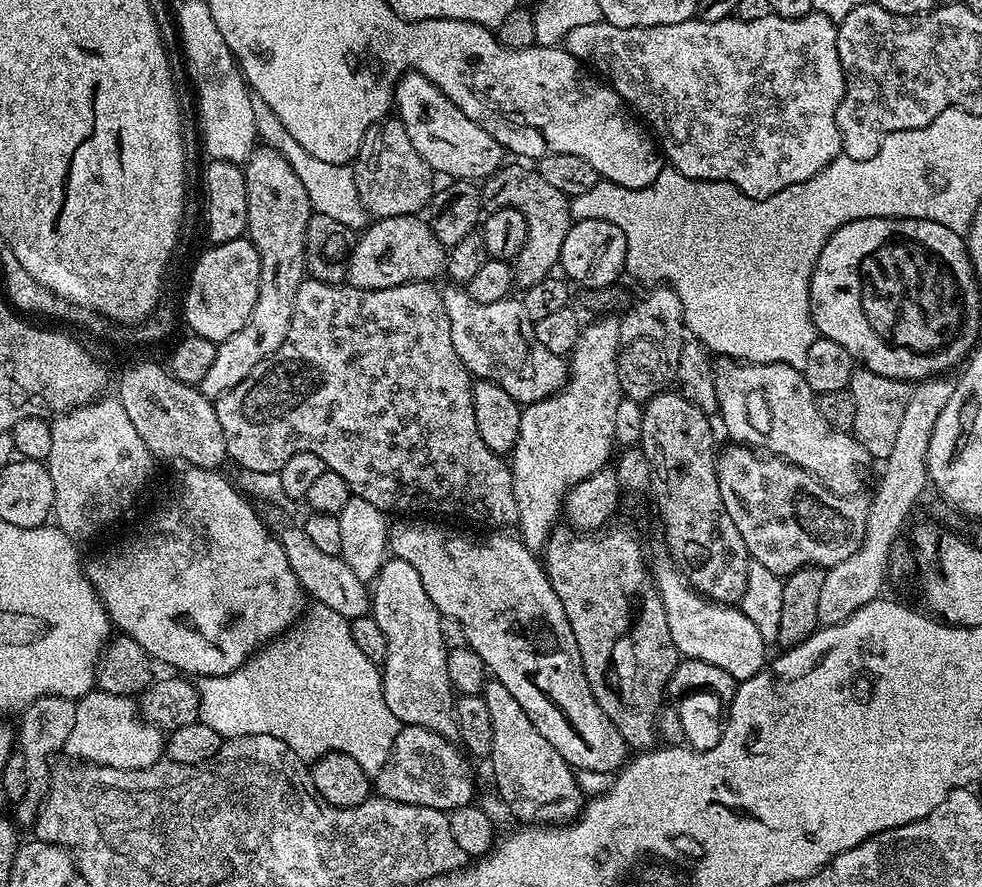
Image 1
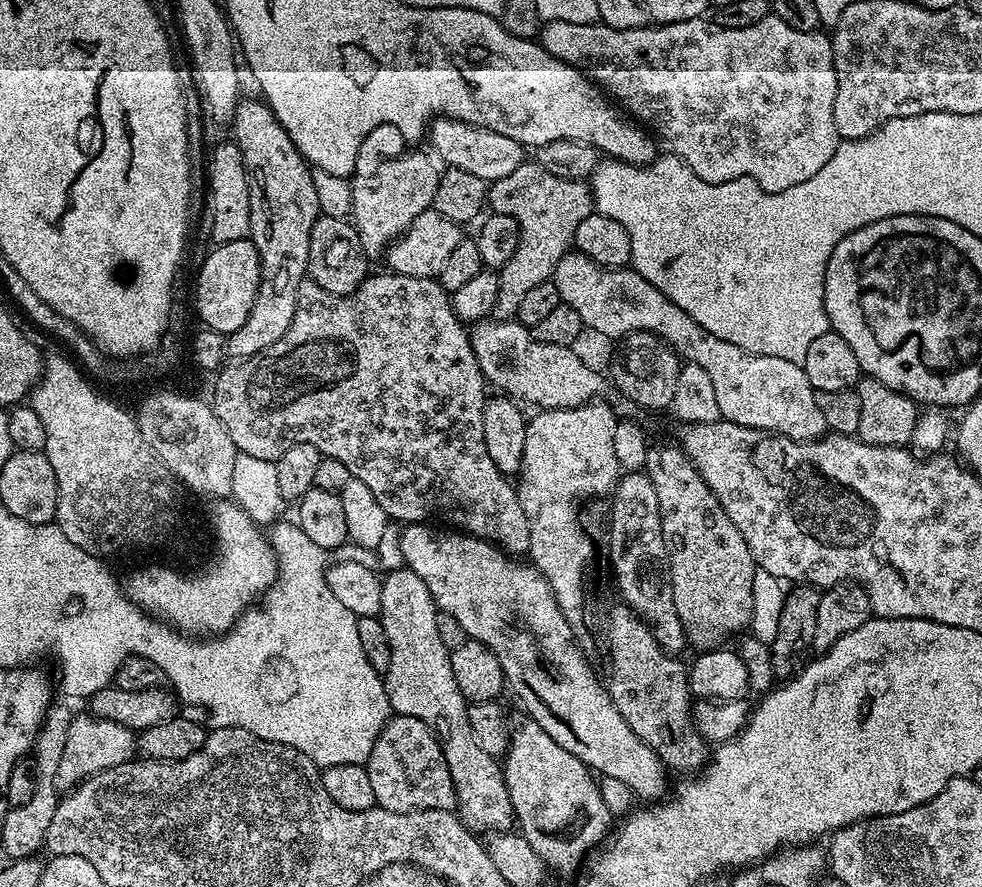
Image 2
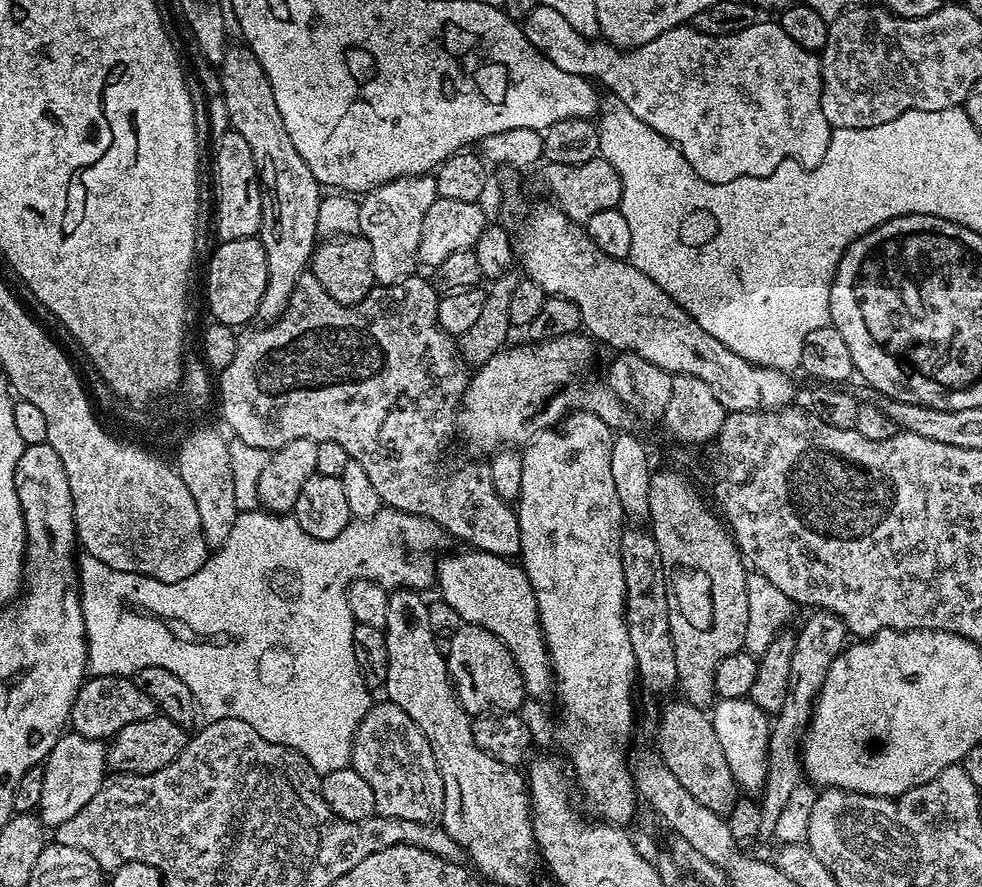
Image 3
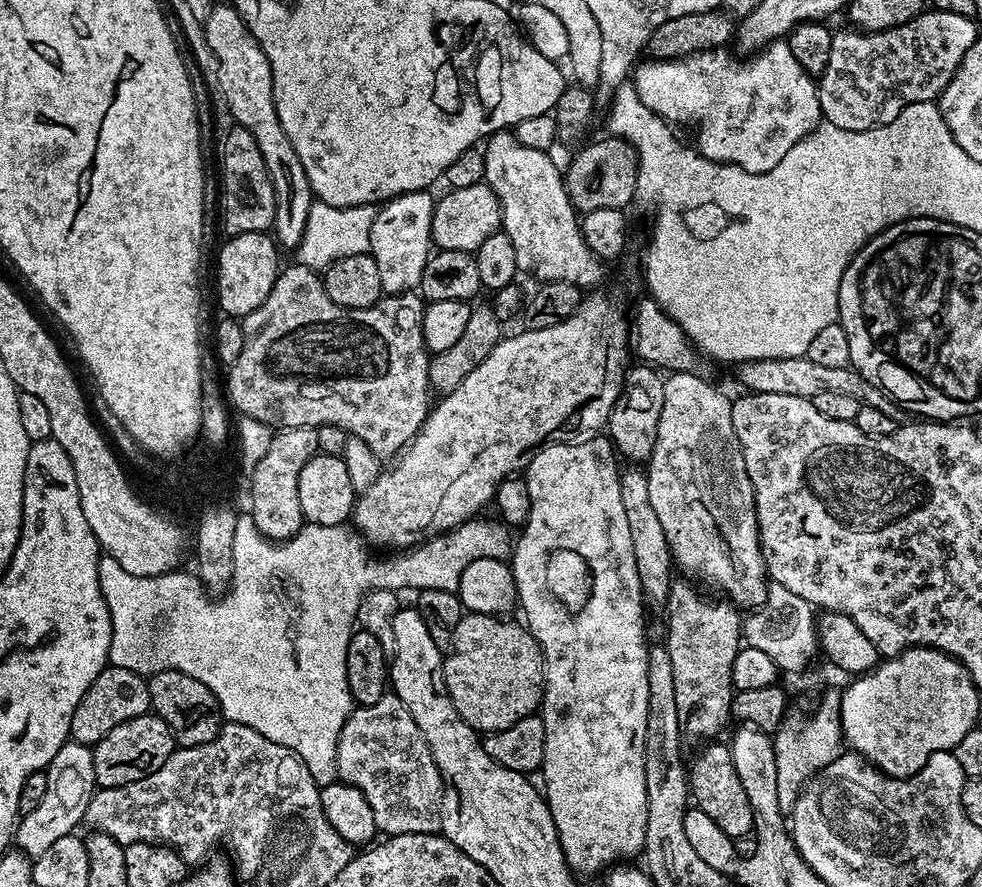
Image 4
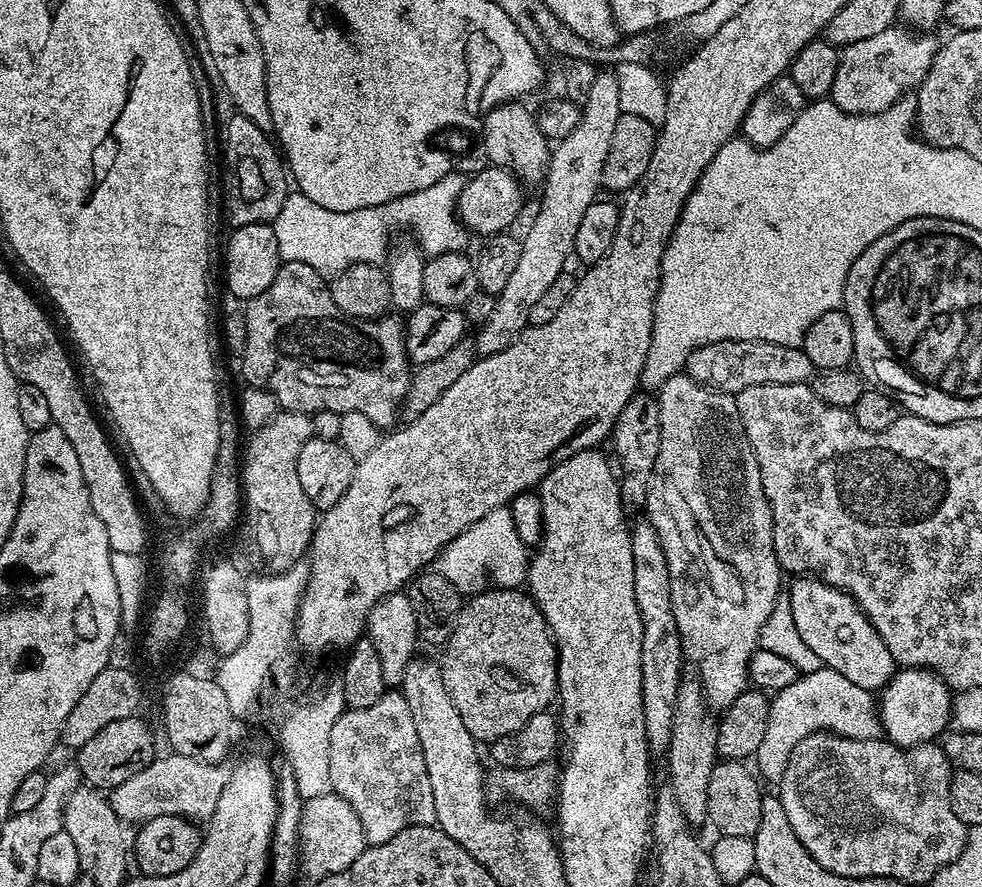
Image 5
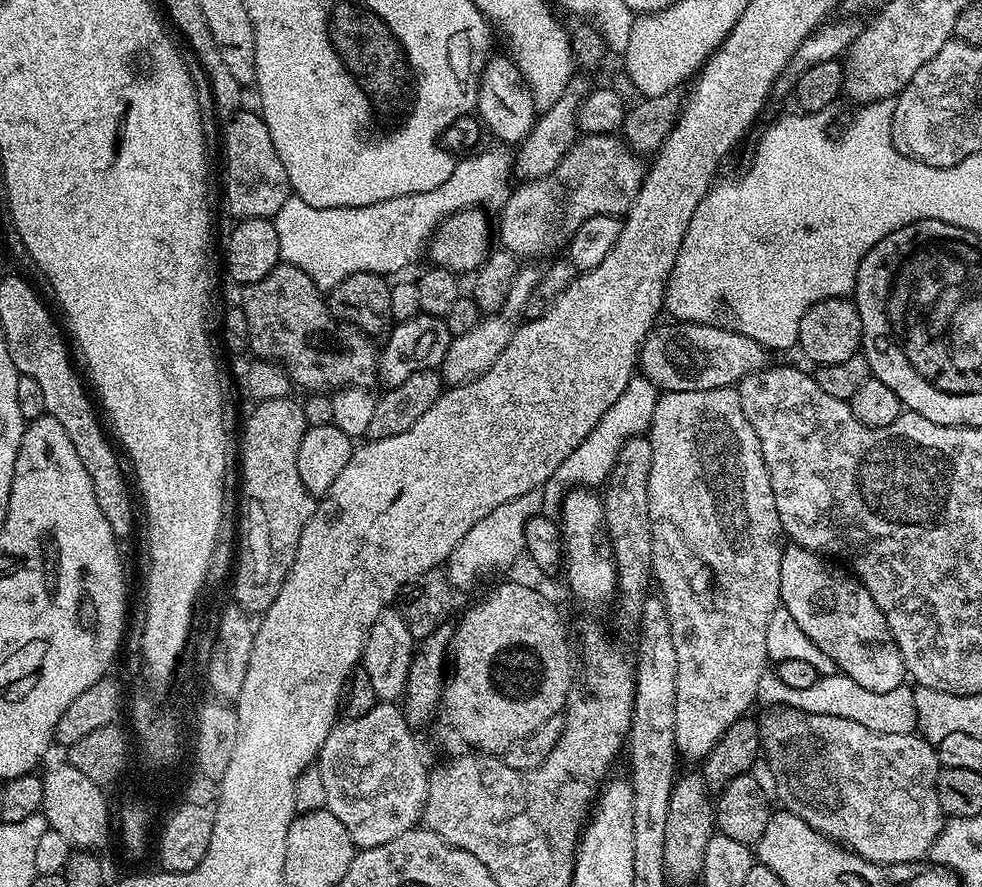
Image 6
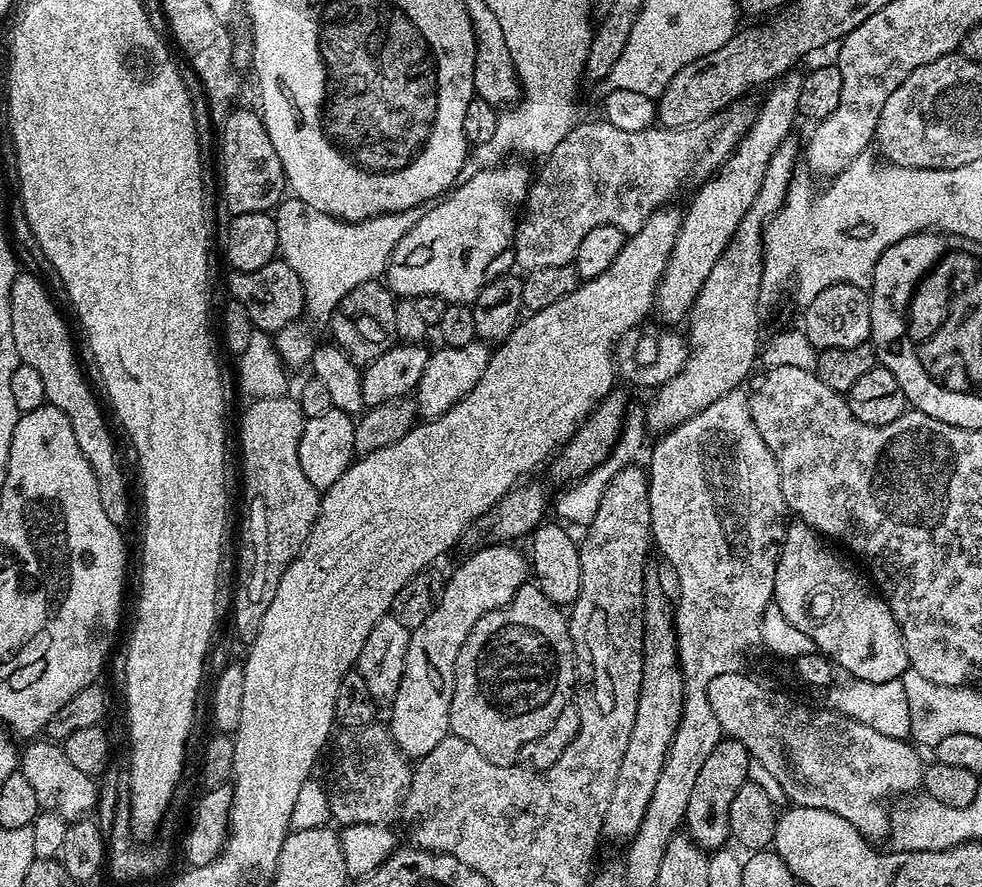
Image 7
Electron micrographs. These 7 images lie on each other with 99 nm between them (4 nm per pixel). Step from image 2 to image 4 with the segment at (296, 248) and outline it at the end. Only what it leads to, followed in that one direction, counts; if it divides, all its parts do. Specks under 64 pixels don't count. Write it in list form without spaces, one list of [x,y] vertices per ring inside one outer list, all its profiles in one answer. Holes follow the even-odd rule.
[[[213,3],[210,14],[202,23],[206,46],[210,46],[218,62],[218,83],[222,86],[226,106],[230,106],[233,121],[239,127],[250,130],[254,142],[258,142],[258,150],[262,150],[262,158],[266,161],[276,203],[272,223],[274,239],[281,249],[295,249],[296,243],[302,238],[302,230],[306,230],[306,214],[314,202],[314,197],[310,182],[306,178],[306,170],[302,170],[302,158],[298,158],[298,150],[290,146],[290,138],[286,138],[282,122],[278,122],[270,62],[262,46],[258,46],[254,34],[250,34],[246,22],[231,3]]]

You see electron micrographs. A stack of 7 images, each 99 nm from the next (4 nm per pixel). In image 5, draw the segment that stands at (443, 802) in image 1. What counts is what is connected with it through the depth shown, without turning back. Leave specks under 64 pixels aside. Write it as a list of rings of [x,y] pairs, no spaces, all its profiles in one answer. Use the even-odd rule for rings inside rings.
[[[386,690],[374,706],[365,708],[348,708],[340,715],[338,722],[334,722],[334,730],[330,730],[330,786],[336,795],[346,798],[350,806],[354,806],[354,814],[362,822],[364,839],[369,845],[390,842],[394,834],[402,834],[410,826],[426,826],[436,824],[436,811],[434,810],[434,794],[430,791],[430,774],[426,774],[426,758],[422,758],[422,742],[418,742],[418,730],[414,726],[414,718],[410,714],[410,706],[406,702],[404,693],[399,690]]]

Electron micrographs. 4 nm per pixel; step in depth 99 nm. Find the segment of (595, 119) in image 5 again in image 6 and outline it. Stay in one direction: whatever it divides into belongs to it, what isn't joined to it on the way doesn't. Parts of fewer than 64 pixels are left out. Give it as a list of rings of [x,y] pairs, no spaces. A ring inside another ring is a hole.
[[[536,266],[524,267],[517,271],[514,286],[510,286],[510,294],[506,294],[506,302],[498,311],[485,315],[478,322],[478,326],[474,326],[474,330],[467,334],[452,337],[450,350],[446,350],[446,358],[438,369],[445,385],[455,386],[470,382],[490,370],[490,366],[494,366],[494,362],[502,358],[502,350],[510,346],[510,338],[514,338],[525,319],[526,302],[530,302],[530,294],[534,294],[534,286],[538,286],[542,273],[540,268],[532,268]]]

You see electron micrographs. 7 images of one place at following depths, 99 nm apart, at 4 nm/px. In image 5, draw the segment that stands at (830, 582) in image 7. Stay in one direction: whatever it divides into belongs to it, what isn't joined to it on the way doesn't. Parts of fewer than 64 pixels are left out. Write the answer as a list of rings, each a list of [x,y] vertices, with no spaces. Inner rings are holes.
[[[819,578],[793,580],[796,581],[789,592],[787,589],[786,598],[790,602],[790,610],[794,610],[794,626],[798,626],[802,642],[818,654],[823,667],[833,668],[862,690],[870,693],[883,690],[896,675],[898,665],[855,598]]]

